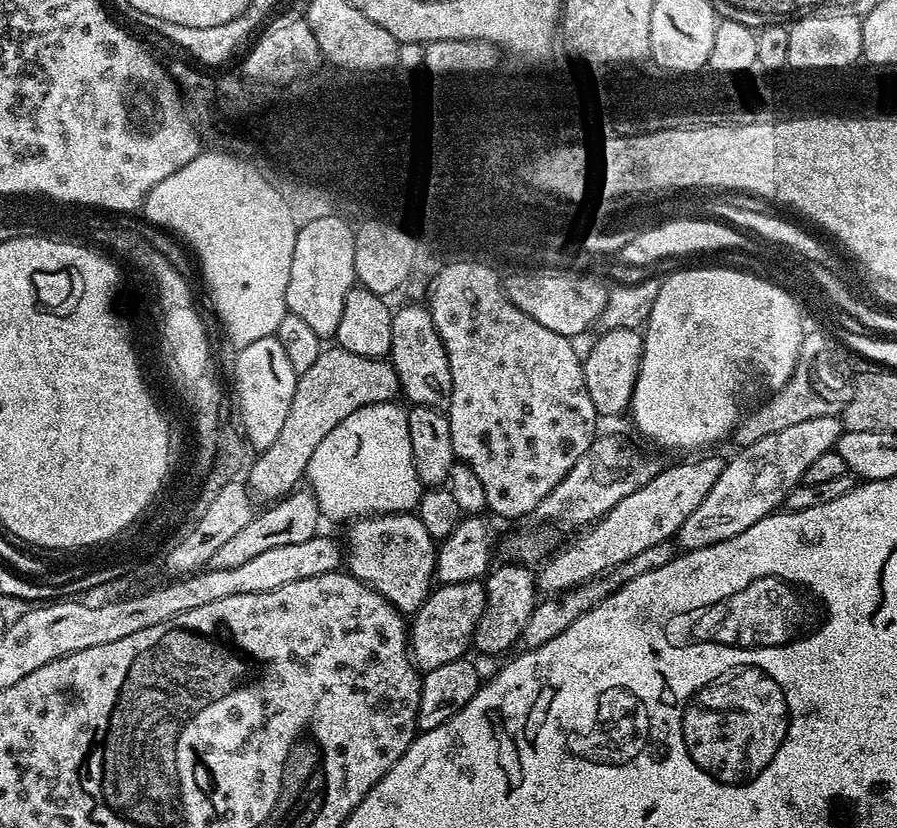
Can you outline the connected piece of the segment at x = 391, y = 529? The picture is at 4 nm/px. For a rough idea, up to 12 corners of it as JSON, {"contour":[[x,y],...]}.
{"contour":[[412,512],[349,523],[346,568],[401,614],[434,587],[437,541]]}

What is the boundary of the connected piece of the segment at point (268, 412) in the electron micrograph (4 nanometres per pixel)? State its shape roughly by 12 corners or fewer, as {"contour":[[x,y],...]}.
{"contour":[[282,342],[235,354],[239,427],[261,453],[282,431],[298,373]]}

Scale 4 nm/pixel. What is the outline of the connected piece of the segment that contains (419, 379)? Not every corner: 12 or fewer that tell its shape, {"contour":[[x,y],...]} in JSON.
{"contour":[[427,307],[392,314],[390,363],[413,405],[447,409],[450,362]]}

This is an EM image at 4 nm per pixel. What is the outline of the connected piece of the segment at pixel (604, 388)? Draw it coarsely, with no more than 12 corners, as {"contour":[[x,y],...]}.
{"contour":[[604,328],[582,356],[597,417],[629,411],[644,349]]}

